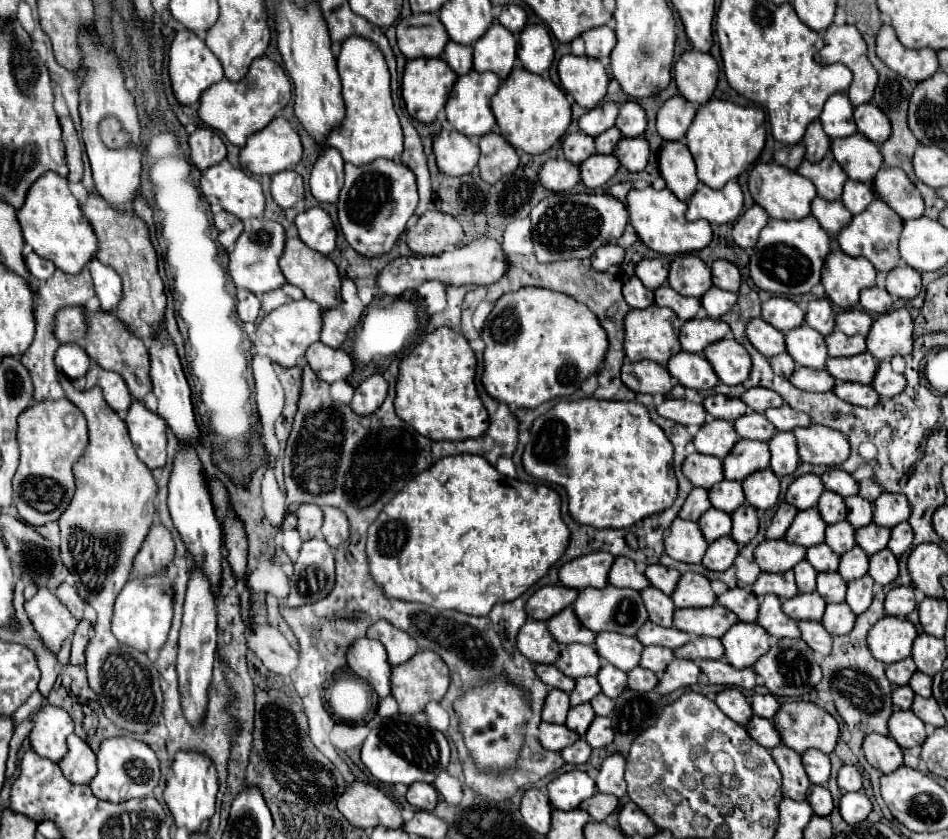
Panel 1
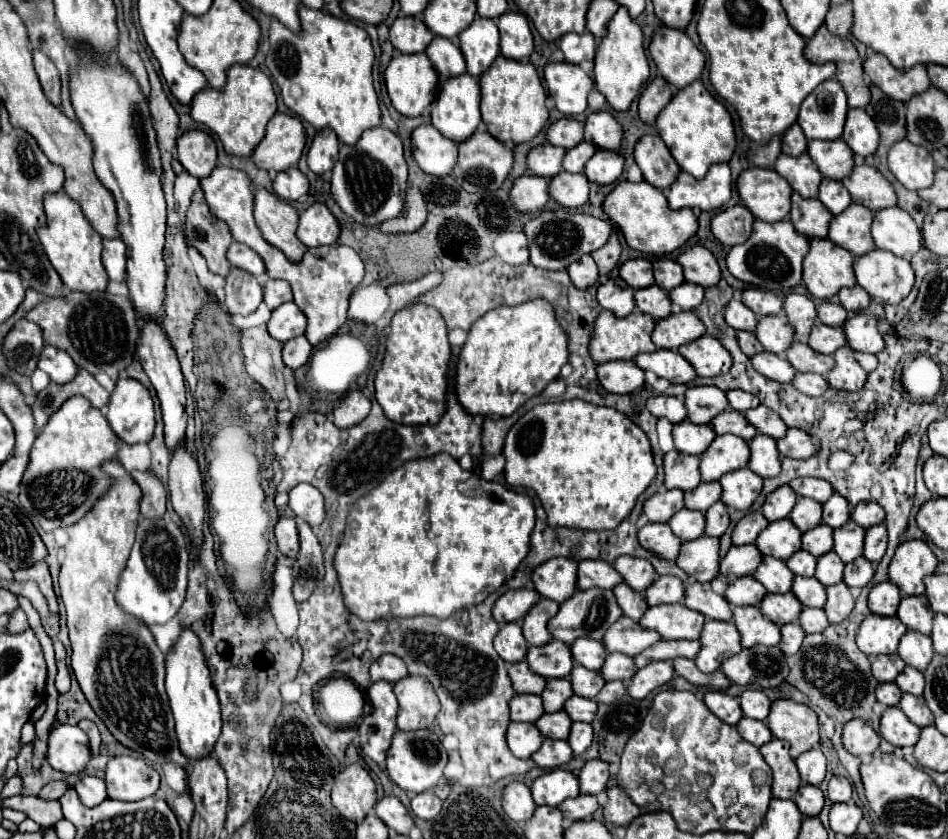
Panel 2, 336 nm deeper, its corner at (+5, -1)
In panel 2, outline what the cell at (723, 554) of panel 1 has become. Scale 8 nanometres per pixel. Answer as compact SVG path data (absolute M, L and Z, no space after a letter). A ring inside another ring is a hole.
M702 535L694 541L682 543L676 565L700 583L712 581L718 575L720 563L720 539Z

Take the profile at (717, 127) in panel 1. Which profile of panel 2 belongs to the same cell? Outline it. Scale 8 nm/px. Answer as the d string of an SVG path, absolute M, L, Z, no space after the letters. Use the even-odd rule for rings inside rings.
M694 81L692 85L680 89L674 99L662 109L656 121L660 129L660 137L674 155L676 163L682 171L688 171L696 179L702 179L708 169L716 163L728 163L736 149L736 131L732 123L732 115L724 103L716 101L702 81Z

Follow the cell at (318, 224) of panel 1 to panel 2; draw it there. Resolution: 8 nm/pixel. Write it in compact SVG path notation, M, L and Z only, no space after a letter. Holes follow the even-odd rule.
M312 203L300 215L300 225L296 235L306 247L332 245L340 235L340 225L324 203Z

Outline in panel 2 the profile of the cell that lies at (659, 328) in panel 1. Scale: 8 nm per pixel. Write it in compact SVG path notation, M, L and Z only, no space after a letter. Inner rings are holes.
M602 311L596 319L594 327L594 337L590 341L590 355L594 363L606 363L606 361L616 361L616 359L634 359L638 353L652 353L656 345L652 343L652 331L654 331L656 321L650 319L650 315L634 311L628 317L618 319L610 311Z

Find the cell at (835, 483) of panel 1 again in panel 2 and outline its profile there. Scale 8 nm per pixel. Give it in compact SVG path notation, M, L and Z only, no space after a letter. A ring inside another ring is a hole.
M802 477L802 479L794 479L794 481L790 481L788 485L790 485L798 495L816 499L818 503L824 503L824 501L830 499L830 495L834 495L834 489L832 489L830 483L826 483L824 479Z

